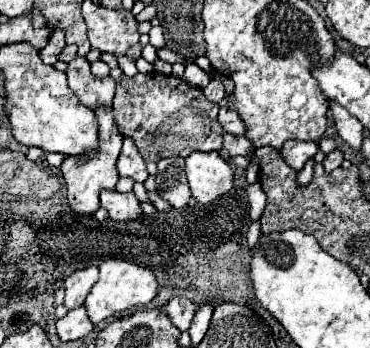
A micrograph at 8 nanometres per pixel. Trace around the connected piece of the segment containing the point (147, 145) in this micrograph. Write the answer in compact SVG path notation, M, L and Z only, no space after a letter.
M138 73L136 77L122 77L116 85L114 121L122 135L130 135L144 157L144 161L158 161L162 157L188 157L192 151L222 149L222 125L218 123L218 105L206 101L202 89L186 81L162 73Z

